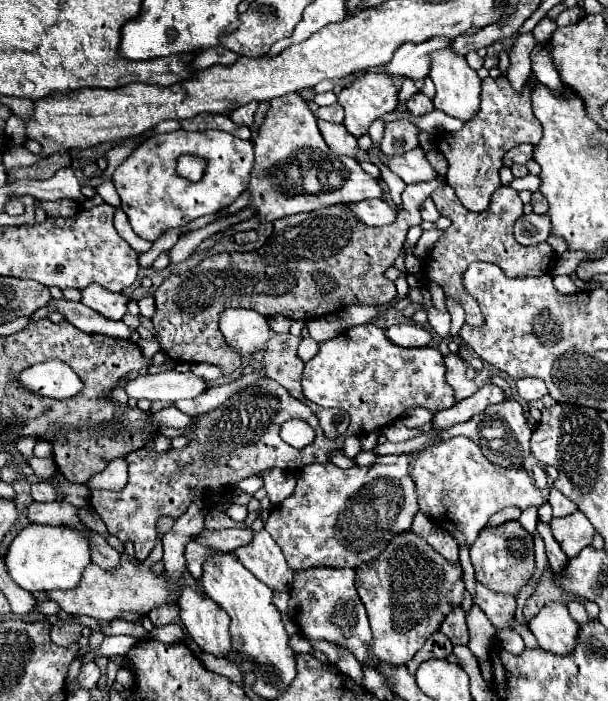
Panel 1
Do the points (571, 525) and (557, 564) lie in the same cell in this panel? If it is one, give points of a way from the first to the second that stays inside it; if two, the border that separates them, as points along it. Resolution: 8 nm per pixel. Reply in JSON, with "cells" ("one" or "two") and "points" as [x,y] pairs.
{"cells":"two","points":[[550,523],[551,531],[554,535],[554,538],[558,541],[558,544],[560,544],[562,550],[566,553],[566,556],[568,556],[569,559]]}

